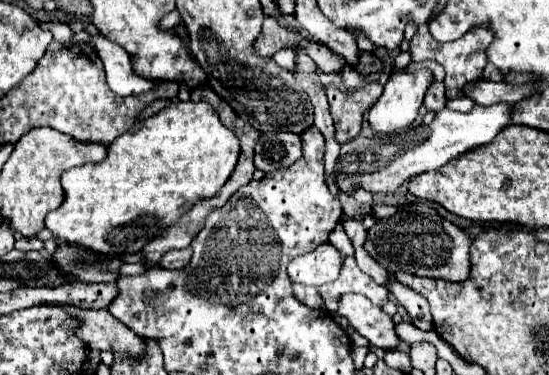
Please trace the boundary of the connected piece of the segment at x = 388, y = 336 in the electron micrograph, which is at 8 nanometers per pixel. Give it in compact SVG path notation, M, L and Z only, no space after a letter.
M346 294L340 298L338 314L342 314L350 326L370 340L370 344L384 348L384 350L396 350L400 344L400 338L396 334L394 320L376 304L372 304L362 294Z

